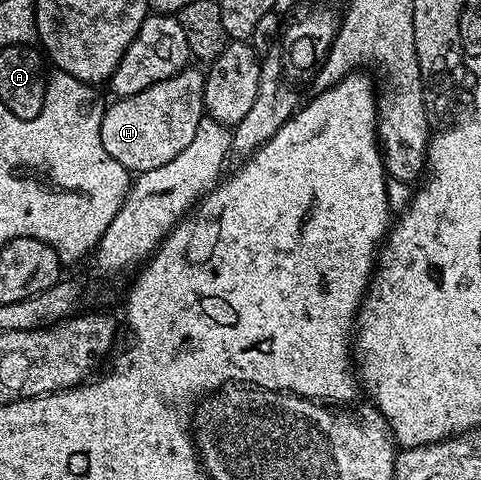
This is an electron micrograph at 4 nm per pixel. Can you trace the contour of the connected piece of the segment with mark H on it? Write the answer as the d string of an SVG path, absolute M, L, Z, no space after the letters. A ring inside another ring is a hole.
M189 66L183 68L178 74L150 86L133 96L121 96L113 99L104 109L102 118L102 146L106 146L106 154L114 158L129 173L139 174L146 170L158 170L158 166L166 166L170 158L182 154L186 146L190 146L190 141L194 139L194 134L198 134L198 126L201 120L205 119L204 110L204 78L205 73Z

